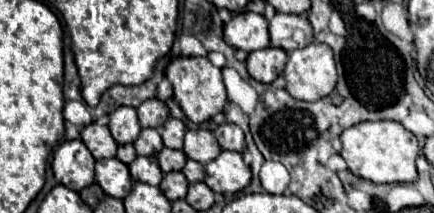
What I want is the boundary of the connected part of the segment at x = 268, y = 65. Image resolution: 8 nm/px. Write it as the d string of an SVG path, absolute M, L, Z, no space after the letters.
M269 46L263 50L249 52L247 70L249 70L251 78L255 78L257 82L271 84L283 72L285 62L287 62L287 52L281 48Z

